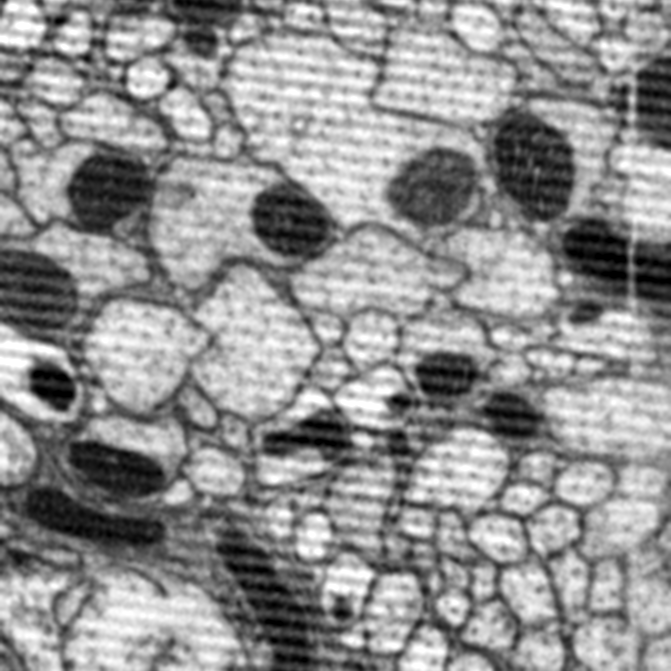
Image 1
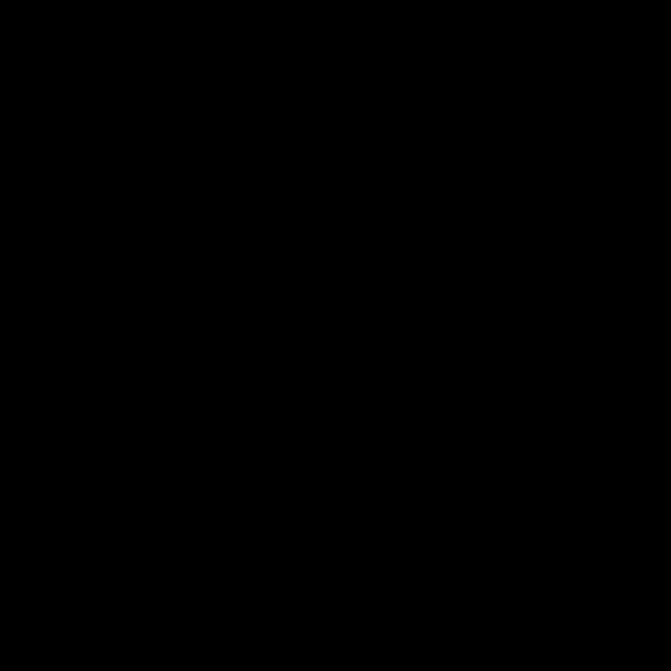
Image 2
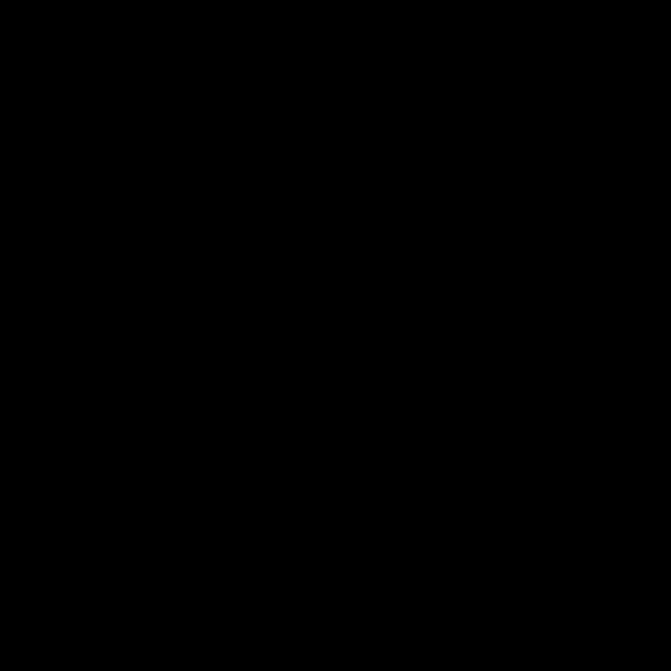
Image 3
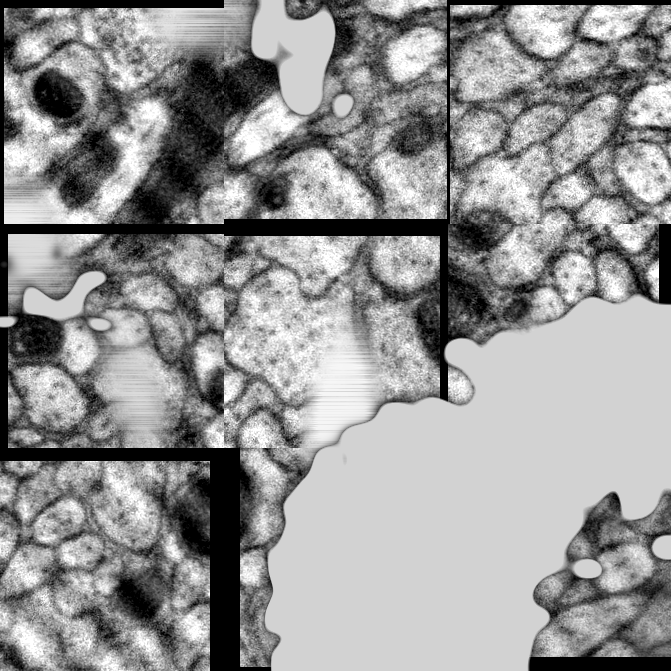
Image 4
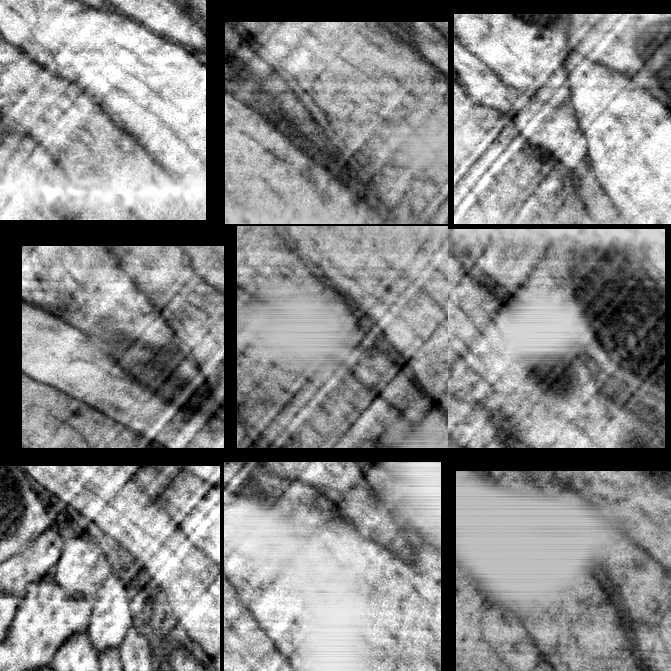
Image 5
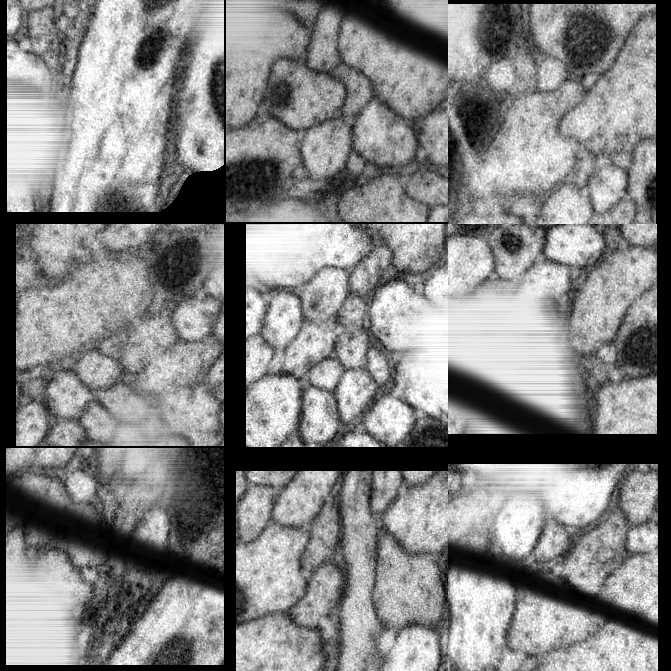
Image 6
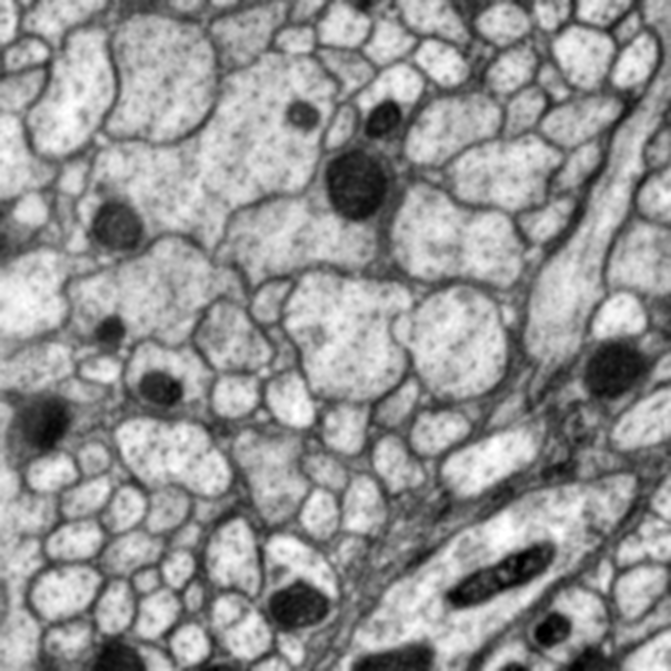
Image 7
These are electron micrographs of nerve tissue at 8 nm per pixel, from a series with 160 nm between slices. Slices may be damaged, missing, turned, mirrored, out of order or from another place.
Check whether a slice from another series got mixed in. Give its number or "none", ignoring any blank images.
5

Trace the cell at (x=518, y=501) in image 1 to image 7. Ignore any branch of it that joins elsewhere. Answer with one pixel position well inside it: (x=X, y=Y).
(x=87, y=499)

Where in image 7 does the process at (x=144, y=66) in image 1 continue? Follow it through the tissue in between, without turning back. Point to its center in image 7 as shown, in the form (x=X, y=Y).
(x=442, y=63)

